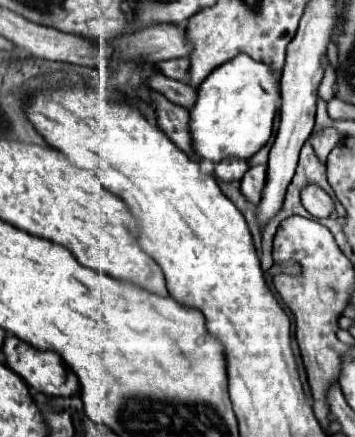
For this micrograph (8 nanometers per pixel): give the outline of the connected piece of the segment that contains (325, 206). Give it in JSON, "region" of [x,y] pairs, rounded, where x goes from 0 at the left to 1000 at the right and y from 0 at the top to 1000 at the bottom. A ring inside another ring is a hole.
{"region":[[[865,421],[854,430],[848,462],[854,462],[859,481],[876,494],[887,494],[887,499],[921,499],[938,485],[938,476],[944,476],[932,449],[904,426],[893,426],[893,421]]]}

